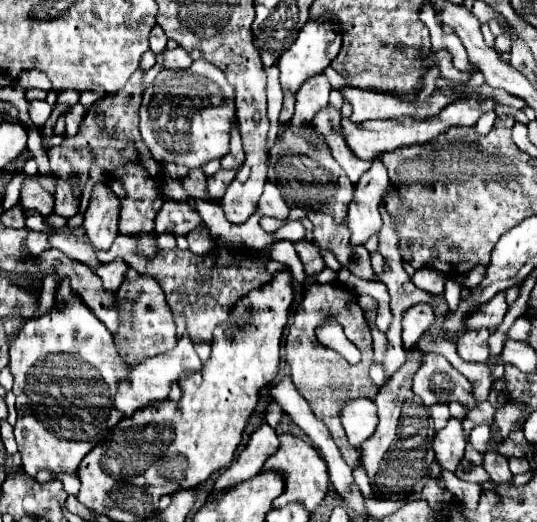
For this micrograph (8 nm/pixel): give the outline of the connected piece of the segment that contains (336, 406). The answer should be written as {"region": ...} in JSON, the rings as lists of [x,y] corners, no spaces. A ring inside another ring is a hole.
{"region":[[[312,284],[304,296],[304,300],[300,302],[296,314],[294,314],[294,324],[288,330],[288,336],[284,338],[284,350],[286,350],[286,360],[290,364],[290,378],[294,382],[294,386],[298,388],[298,392],[308,400],[312,412],[316,414],[318,420],[322,420],[336,446],[342,452],[344,462],[350,468],[360,466],[360,452],[348,442],[342,424],[338,426],[340,418],[340,410],[342,406],[352,400],[352,398],[374,398],[376,392],[380,390],[372,378],[368,376],[368,368],[372,364],[372,336],[370,336],[370,328],[366,326],[364,320],[364,312],[360,310],[356,298],[352,292],[348,292],[348,288],[344,286],[334,286],[334,284]],[[334,316],[338,320],[338,324],[344,328],[344,334],[350,342],[356,344],[356,348],[362,352],[362,360],[356,366],[350,366],[344,358],[340,358],[336,352],[324,348],[318,338],[316,338],[316,328],[324,324],[326,318]]]}

